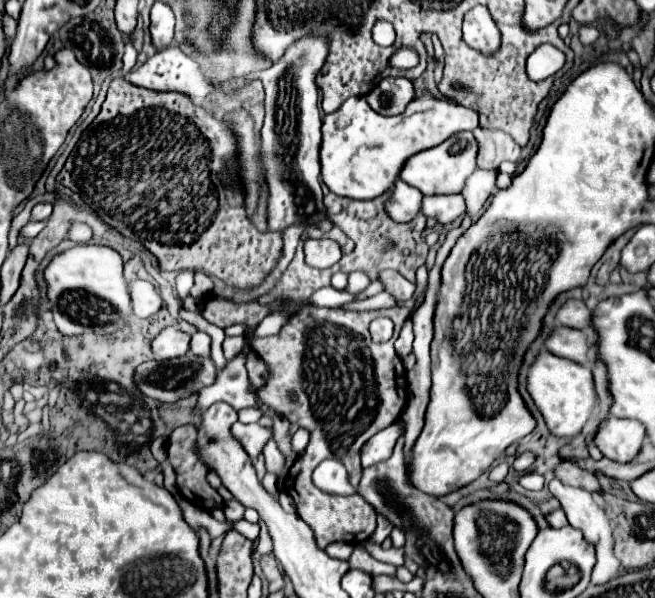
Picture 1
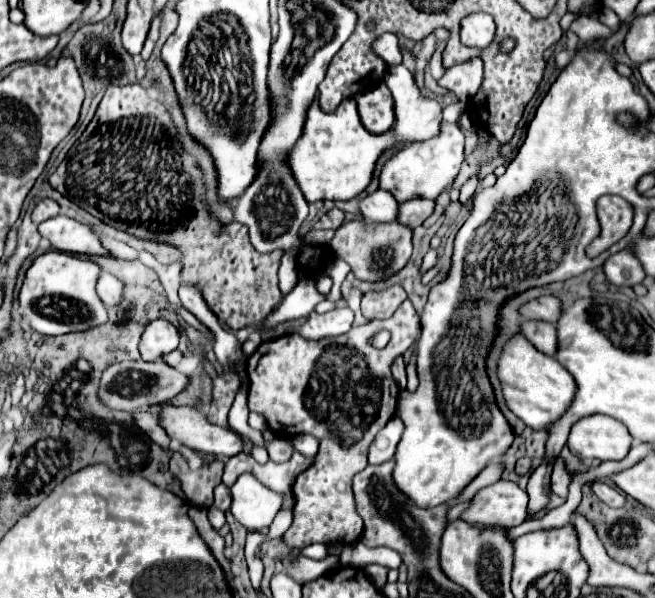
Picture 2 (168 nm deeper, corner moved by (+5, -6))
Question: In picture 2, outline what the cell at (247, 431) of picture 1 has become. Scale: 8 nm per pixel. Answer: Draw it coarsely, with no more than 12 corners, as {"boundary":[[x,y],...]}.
{"boundary":[[163,404],[159,426],[201,454],[243,452],[233,430],[195,406]]}

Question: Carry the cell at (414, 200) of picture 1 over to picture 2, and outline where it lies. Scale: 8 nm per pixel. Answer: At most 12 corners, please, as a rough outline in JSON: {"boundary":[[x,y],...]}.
{"boundary":[[375,190],[359,202],[369,222],[393,222],[397,202]]}

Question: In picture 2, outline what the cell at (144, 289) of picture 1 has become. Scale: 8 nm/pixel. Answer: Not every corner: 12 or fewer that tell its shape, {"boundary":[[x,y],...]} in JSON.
{"boundary":[[99,274],[95,288],[105,306],[121,300],[121,282]]}

